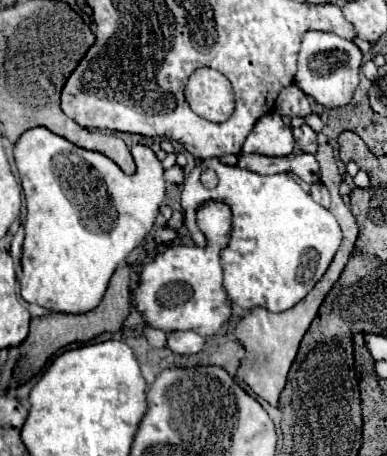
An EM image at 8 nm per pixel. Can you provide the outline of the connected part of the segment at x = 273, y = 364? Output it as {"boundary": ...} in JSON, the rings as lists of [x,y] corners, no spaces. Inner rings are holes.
{"boundary":[[[320,144],[318,146],[318,152],[316,152],[316,160],[320,164],[320,182],[328,188],[330,196],[332,196],[332,204],[330,204],[330,212],[336,216],[340,228],[342,228],[342,234],[344,234],[344,240],[330,264],[330,268],[326,270],[324,278],[320,278],[320,282],[312,288],[312,294],[308,294],[308,298],[304,298],[304,302],[298,302],[292,310],[286,310],[286,312],[280,312],[280,314],[274,314],[274,312],[268,312],[266,308],[254,308],[248,316],[244,316],[238,326],[236,326],[236,338],[242,342],[244,350],[246,350],[246,356],[244,360],[240,362],[240,368],[238,368],[238,374],[236,374],[236,380],[242,380],[246,386],[250,386],[250,390],[260,396],[262,400],[266,400],[270,406],[276,406],[278,404],[278,398],[280,398],[280,392],[284,390],[286,386],[286,376],[288,376],[288,370],[296,358],[296,352],[298,352],[298,346],[308,330],[308,326],[312,324],[312,320],[316,318],[316,312],[324,300],[324,296],[328,294],[328,290],[334,286],[336,278],[340,276],[340,272],[344,270],[348,258],[350,258],[350,252],[354,248],[354,242],[356,242],[356,236],[358,236],[358,226],[356,226],[356,220],[350,212],[350,208],[342,202],[340,194],[338,194],[338,186],[342,182],[340,174],[338,174],[338,168],[336,168],[336,160],[334,160],[334,154],[332,154],[332,148],[330,144]]]}

